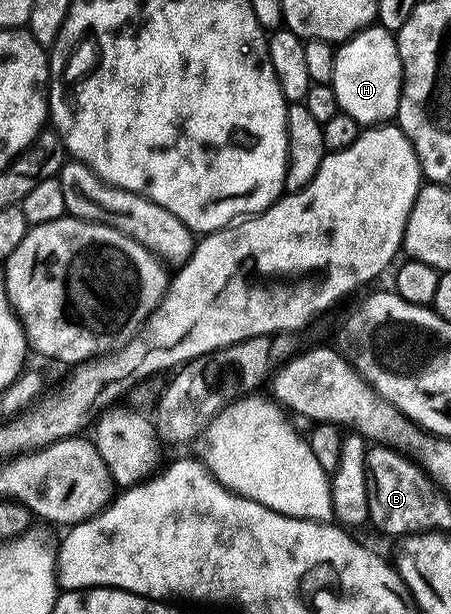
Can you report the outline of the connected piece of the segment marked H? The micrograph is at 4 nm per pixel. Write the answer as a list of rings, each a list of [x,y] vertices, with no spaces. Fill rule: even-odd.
[[[379,25],[366,27],[353,35],[351,39],[336,47],[336,61],[334,65],[334,77],[331,84],[334,93],[338,97],[340,111],[345,115],[354,117],[361,125],[384,125],[395,120],[396,110],[400,104],[400,85],[402,82],[402,68],[400,54],[396,48],[393,32]]]

